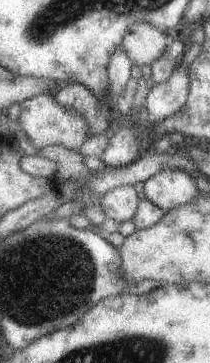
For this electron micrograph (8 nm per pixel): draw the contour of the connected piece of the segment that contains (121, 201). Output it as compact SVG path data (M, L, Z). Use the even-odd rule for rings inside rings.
M118 186L112 192L100 196L98 206L106 218L112 218L116 224L132 220L138 208L138 194L132 186Z

